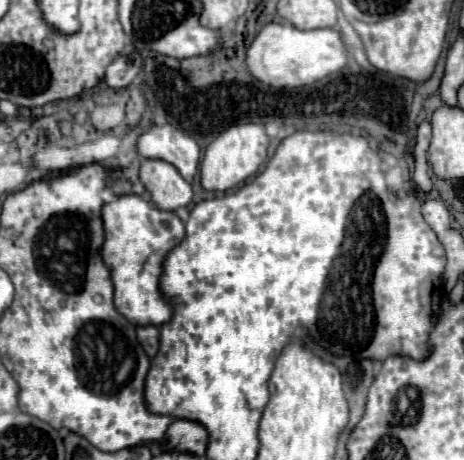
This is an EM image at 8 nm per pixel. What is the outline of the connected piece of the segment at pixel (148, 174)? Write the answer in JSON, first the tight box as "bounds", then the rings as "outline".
{"bounds":[140,158,192,210],"outline":[[[152,158],[142,160],[140,180],[160,210],[176,210],[192,200],[190,182],[186,182],[170,162]]]}

